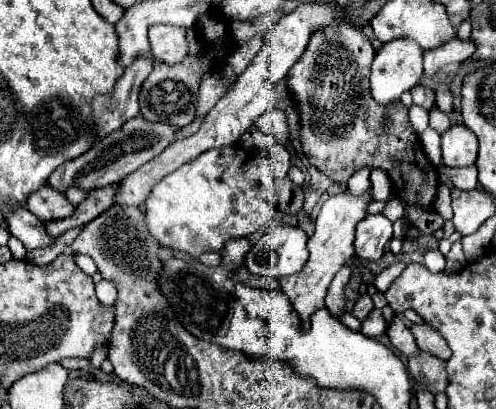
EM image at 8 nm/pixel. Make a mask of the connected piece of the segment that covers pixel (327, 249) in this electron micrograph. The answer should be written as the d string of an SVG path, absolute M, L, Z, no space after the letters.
M372 187L360 195L354 195L352 191L344 191L340 195L328 197L316 217L316 229L312 237L308 239L310 259L306 267L300 273L280 279L282 291L288 295L290 303L296 301L296 305L292 307L296 307L298 315L302 317L302 323L308 323L310 313L314 313L318 307L324 307L324 297L328 293L330 281L340 271L340 267L354 257L354 235L356 235L354 231L356 231L356 225L368 215L366 209L370 203L374 203Z

